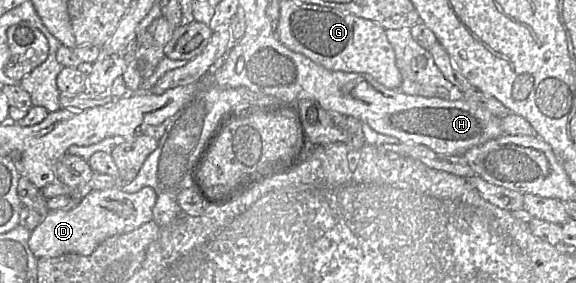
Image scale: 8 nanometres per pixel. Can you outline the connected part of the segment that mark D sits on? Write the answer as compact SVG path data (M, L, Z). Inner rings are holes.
M116 187L91 191L70 210L53 210L31 231L28 245L37 259L67 253L90 255L105 239L131 232L153 219L157 195L151 187L126 193Z

